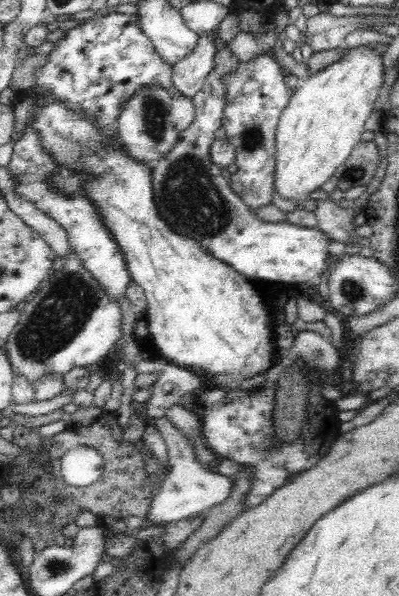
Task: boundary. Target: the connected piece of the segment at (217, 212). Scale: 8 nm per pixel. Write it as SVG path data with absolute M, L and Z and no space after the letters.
M217 40L213 69L207 75L202 89L192 99L196 112L193 122L183 132L180 132L176 145L151 168L153 201L157 207L157 215L163 218L173 232L193 239L197 245L201 245L201 249L209 253L209 256L233 267L250 283L297 286L306 283L310 278L319 276L328 266L327 246L330 240L327 235L318 228L301 228L289 222L275 224L258 219L257 215L245 208L245 203L231 191L227 178L221 175L221 168L215 166L209 156L209 148L216 139L215 132L223 124L223 113L227 103L227 87L224 78L235 73L240 65L239 58L233 54L229 44L230 41Z

